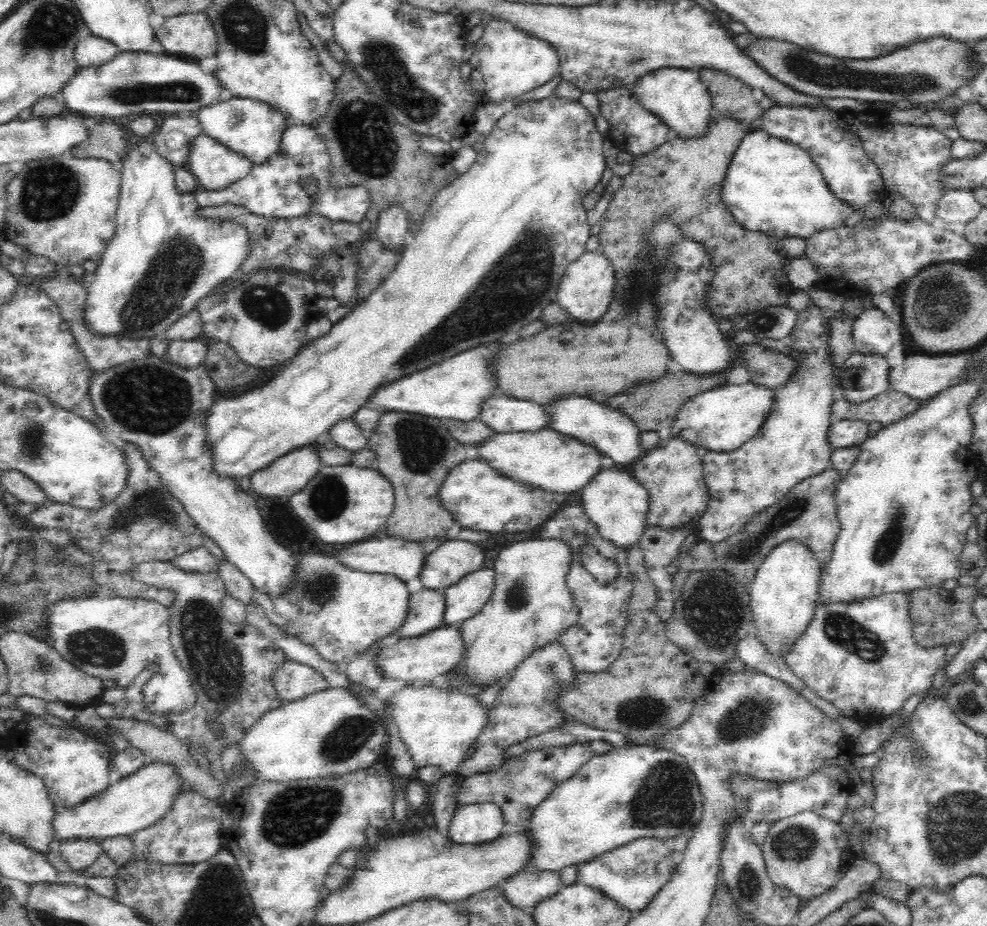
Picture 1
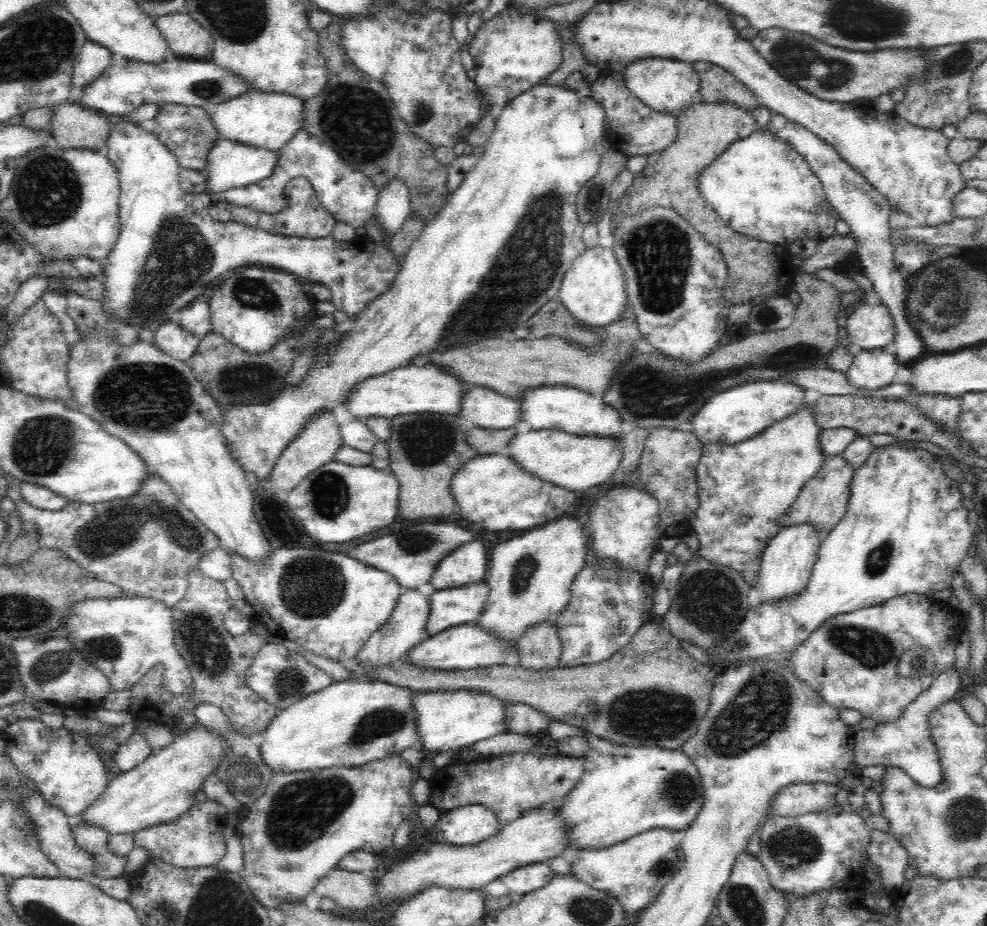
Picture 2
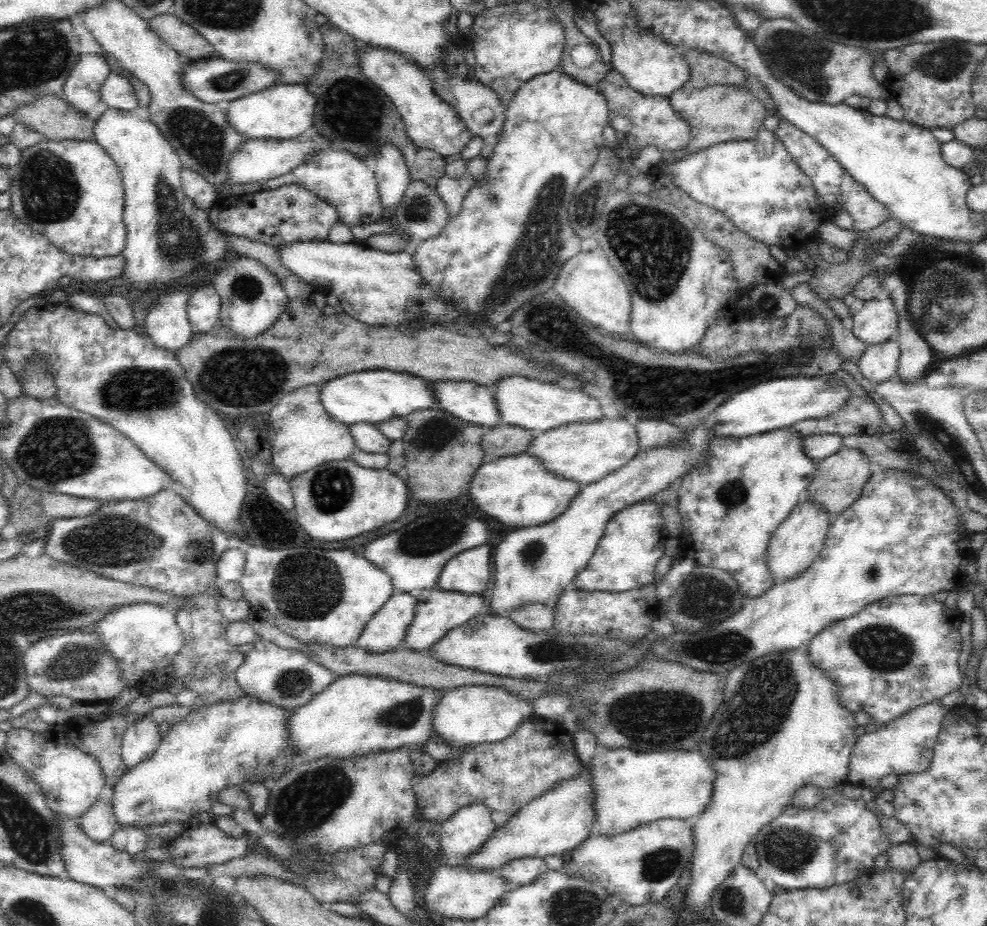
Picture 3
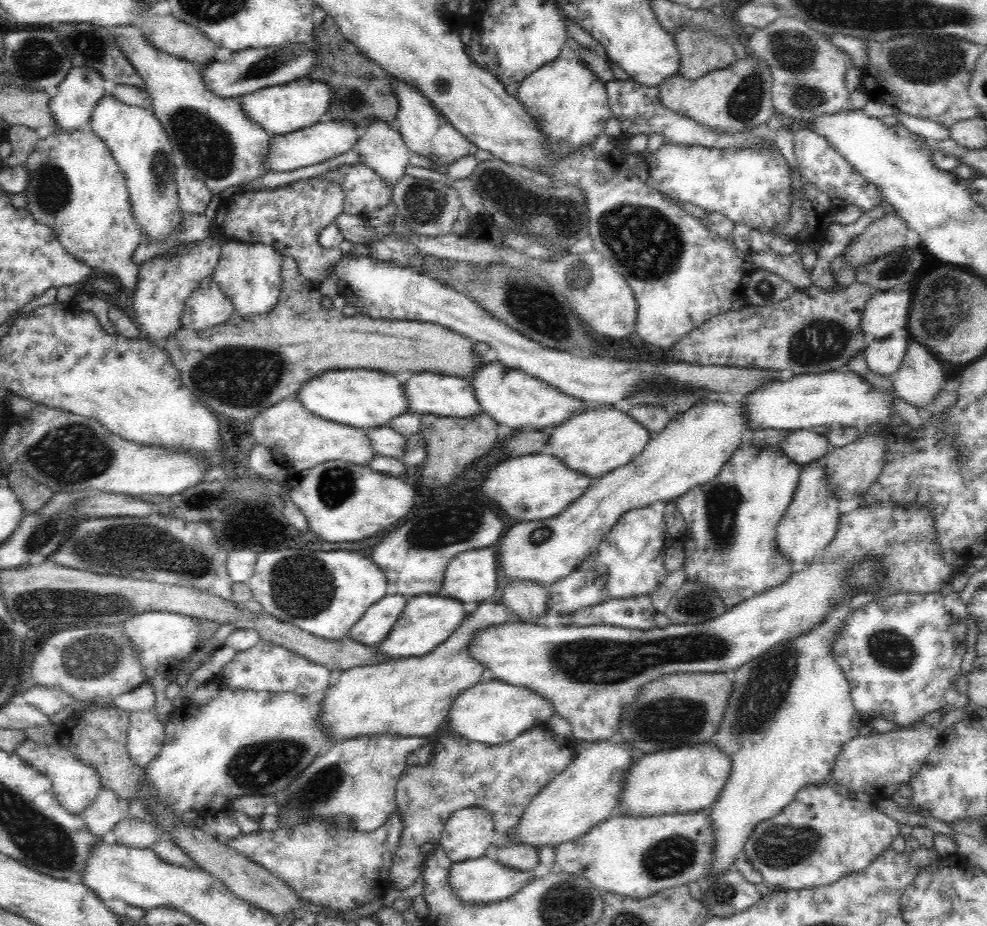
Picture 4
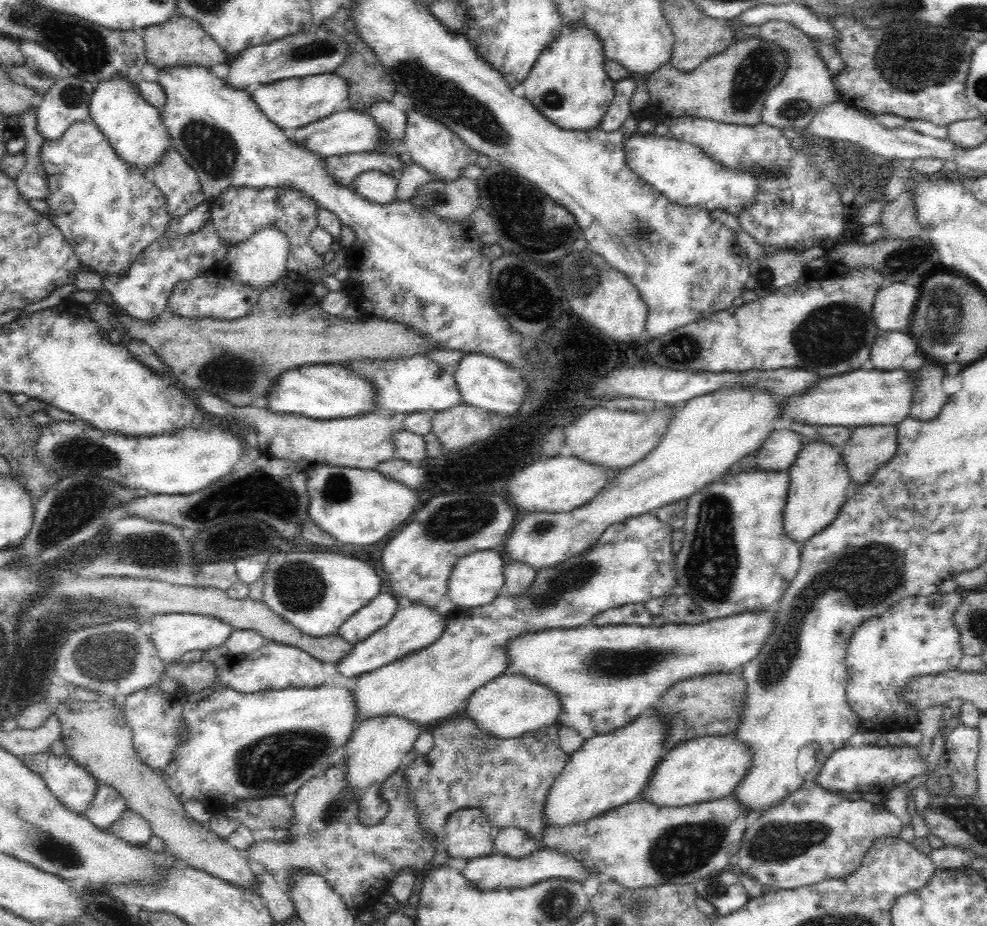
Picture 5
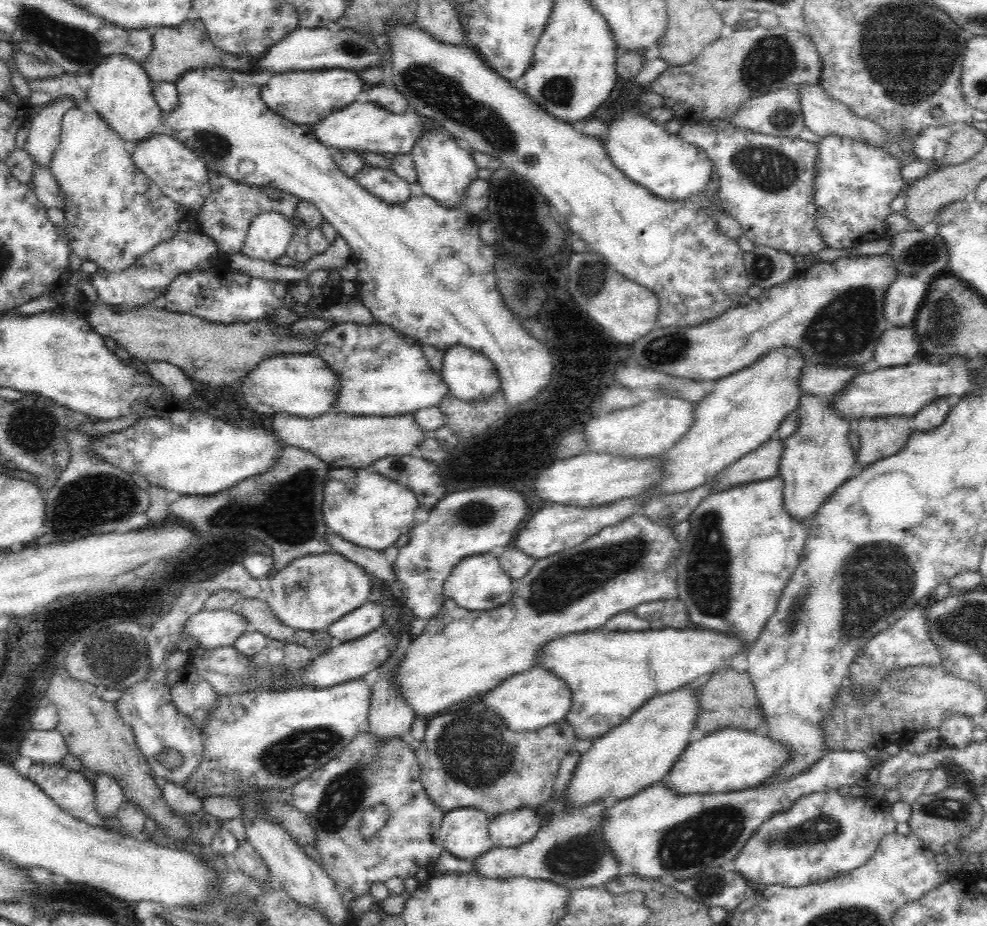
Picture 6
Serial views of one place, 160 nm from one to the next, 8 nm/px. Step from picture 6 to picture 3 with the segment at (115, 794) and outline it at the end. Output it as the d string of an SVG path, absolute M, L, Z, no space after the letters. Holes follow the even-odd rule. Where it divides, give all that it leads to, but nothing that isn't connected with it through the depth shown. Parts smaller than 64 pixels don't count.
M106 794L100 797L88 812L81 815L80 820L80 828L94 842L110 842L117 829L116 819Z

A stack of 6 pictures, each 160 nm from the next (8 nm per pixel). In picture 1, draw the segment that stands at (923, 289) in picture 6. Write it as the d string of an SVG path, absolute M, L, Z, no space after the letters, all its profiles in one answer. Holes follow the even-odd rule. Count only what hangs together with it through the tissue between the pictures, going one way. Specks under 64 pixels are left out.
M876 307L862 311L854 321L852 329L853 349L860 354L878 355L882 358L895 344L902 342L900 323L894 323Z

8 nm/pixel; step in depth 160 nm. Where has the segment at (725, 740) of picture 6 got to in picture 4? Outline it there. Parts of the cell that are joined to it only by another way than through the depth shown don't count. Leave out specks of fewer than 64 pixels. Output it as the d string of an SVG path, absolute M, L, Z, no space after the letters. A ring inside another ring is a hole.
M712 743L655 752L635 758L620 782L615 813L624 817L655 817L707 810L716 802L730 775L730 758Z

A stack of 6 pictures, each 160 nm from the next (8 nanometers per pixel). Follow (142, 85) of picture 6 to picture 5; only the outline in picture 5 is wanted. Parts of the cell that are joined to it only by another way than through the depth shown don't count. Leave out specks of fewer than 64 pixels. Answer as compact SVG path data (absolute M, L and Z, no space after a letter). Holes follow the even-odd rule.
M114 77L96 85L88 120L100 129L118 158L144 176L171 147L171 138L160 118L159 109L148 104L142 95L136 93L134 83L124 77Z

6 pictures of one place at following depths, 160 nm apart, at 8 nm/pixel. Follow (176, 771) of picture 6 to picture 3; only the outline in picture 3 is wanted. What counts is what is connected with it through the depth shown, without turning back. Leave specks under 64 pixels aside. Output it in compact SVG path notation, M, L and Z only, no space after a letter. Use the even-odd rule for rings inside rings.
M151 718L136 722L128 728L121 744L121 758L128 768L135 768L146 761L163 739L159 736L158 725Z

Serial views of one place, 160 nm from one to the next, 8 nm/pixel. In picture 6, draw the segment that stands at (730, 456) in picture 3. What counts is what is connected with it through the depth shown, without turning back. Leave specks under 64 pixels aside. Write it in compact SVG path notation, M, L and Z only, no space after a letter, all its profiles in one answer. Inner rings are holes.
M778 475L714 492L688 516L689 535L681 543L675 567L677 598L686 605L692 628L723 630L751 644L772 616L783 588L799 565L808 529L784 510L783 482Z

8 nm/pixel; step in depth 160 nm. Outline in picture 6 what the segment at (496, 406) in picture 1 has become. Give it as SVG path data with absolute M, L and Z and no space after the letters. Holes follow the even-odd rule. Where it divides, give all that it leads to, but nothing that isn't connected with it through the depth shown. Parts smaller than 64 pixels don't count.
M345 322L338 323L335 328L330 329L326 332L319 334L317 338L318 352L317 355L319 358L322 358L332 370L335 370L336 374L339 374L339 395L335 404L335 412L344 413L349 415L374 415L381 417L397 417L400 415L407 415L415 413L416 410L420 410L426 407L438 407L440 406L443 398L450 393L448 385L444 382L444 379L441 377L440 373L436 373L432 367L428 364L426 358L423 356L421 349L416 343L412 343L412 340L409 341L404 335L395 331L392 327L388 325L360 325L359 323Z

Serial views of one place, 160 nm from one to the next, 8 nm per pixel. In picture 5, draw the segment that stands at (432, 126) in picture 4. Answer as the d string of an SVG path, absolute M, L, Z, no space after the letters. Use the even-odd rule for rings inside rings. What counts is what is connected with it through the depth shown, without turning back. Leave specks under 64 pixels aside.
M408 107L406 112L405 139L403 142L404 150L412 160L425 168L428 172L433 172L439 176L439 180L450 182L460 176L460 170L464 166L477 164L478 153L472 150L455 132L452 132L444 123L430 118L426 114L418 113Z

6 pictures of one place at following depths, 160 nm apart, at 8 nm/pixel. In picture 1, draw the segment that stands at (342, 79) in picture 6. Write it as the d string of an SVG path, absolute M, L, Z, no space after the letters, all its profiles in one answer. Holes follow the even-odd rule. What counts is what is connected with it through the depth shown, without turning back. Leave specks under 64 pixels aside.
M231 98L226 102L219 100L202 108L196 118L206 136L246 157L254 167L264 164L277 154L287 124L286 117L280 111L268 107L258 99L247 98Z

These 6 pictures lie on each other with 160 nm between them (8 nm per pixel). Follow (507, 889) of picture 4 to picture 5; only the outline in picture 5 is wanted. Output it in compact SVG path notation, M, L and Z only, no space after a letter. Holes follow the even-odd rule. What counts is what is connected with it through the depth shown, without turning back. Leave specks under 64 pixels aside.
M548 847L542 851L533 852L529 857L519 859L493 852L487 857L467 861L466 866L462 869L462 875L468 881L468 886L472 885L480 891L491 891L523 889L553 877L572 878L578 881L580 878L584 878L586 871L580 862Z

